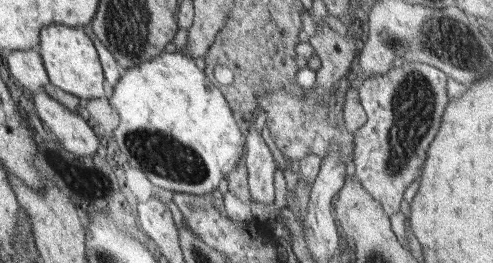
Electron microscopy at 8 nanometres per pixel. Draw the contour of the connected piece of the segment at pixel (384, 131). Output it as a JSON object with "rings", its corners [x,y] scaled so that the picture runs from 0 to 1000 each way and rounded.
{"rings":[[[807,236],[803,251],[775,285],[742,289],[726,335],[726,369],[730,369],[730,392],[742,426],[744,460],[730,490],[716,502],[720,673],[777,783],[789,825],[811,806],[819,730],[856,665],[864,570],[892,494],[892,456],[897,456],[905,395],[911,392],[909,361],[905,361],[905,304],[907,289],[901,270],[870,243]]]}

